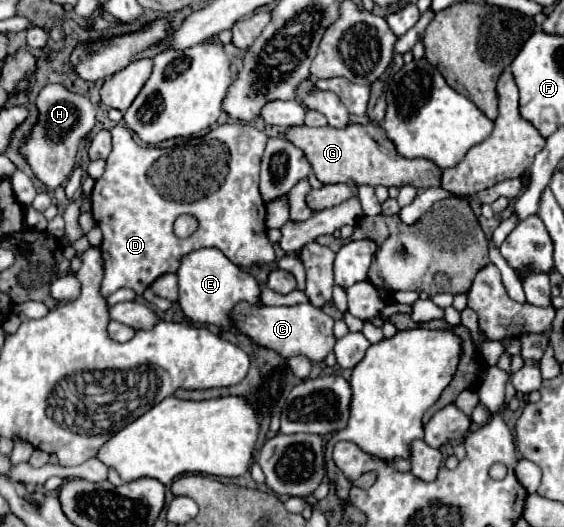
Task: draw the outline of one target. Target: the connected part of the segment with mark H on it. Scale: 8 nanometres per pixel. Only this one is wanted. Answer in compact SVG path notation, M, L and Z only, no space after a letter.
M48 83L38 91L36 109L38 109L38 121L18 151L30 165L32 173L48 189L56 189L70 177L76 163L78 145L82 137L86 137L96 123L96 111L88 97L72 93L60 83Z

